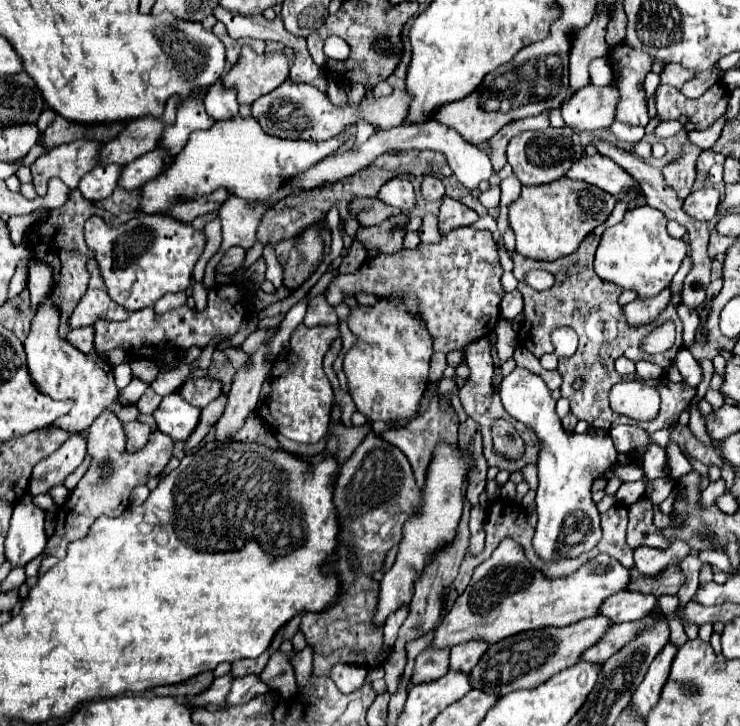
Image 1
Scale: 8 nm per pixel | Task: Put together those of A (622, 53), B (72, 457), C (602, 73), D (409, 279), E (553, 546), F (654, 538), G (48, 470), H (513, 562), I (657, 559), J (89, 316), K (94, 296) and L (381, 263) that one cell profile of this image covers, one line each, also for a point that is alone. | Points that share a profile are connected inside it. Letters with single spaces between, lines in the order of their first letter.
A
B G
C
D L
E
F
H
I
J K

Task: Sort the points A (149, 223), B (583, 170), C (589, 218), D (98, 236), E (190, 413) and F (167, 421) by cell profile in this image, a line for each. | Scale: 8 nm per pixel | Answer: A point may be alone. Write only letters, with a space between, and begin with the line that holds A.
A D
B
C
E F

